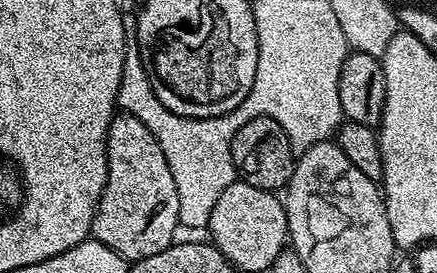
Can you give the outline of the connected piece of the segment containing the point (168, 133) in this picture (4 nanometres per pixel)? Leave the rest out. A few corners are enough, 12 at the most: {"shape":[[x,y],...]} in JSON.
{"shape":[[127,41],[117,105],[160,144],[180,223],[205,231],[224,185],[222,118],[174,114]]}

